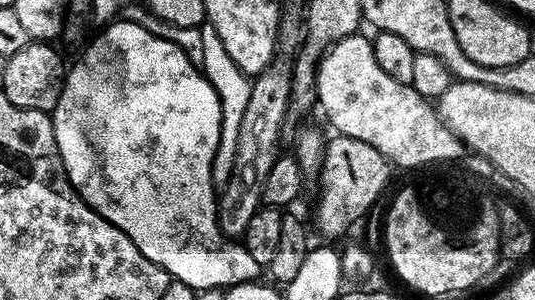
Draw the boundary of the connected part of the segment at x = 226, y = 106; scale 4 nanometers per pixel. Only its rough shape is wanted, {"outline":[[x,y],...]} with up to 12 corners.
{"outline":[[201,25],[201,70],[222,110],[211,173],[222,192],[232,174],[252,81],[217,30]]}

